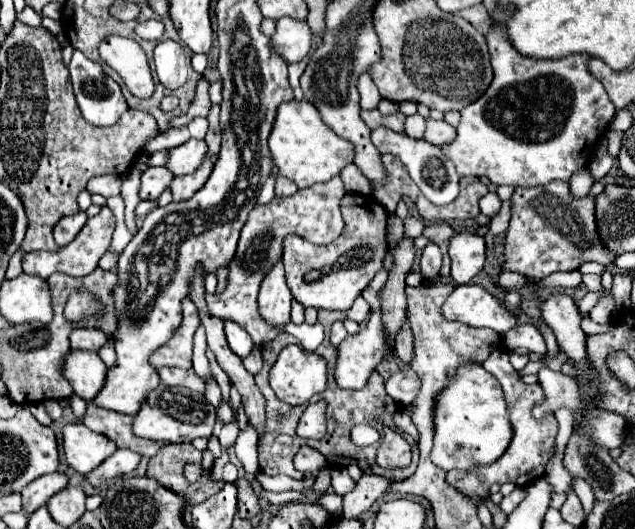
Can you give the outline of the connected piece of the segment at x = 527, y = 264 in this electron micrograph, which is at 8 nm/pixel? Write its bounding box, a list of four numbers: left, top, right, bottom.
[501,180,615,280]

